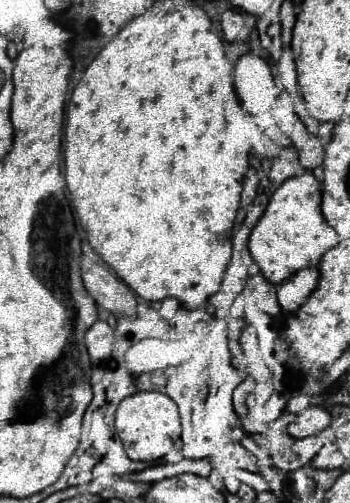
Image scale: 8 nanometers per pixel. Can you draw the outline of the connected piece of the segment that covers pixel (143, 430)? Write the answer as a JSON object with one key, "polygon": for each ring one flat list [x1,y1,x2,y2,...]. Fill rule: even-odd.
{"polygon":[[137,391,125,397,119,403,113,425,125,455,133,461,155,463,161,457,165,457,167,451,173,447,173,443,177,443,181,437,181,421,177,405,161,391]]}

